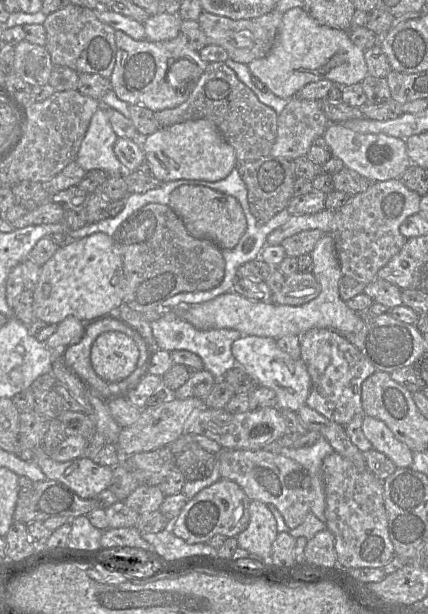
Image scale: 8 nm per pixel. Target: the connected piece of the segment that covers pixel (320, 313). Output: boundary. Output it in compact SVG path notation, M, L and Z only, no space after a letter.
M324 234L311 255L312 273L319 282L321 291L315 299L305 304L289 306L253 302L231 290L213 300L177 308L175 312L199 330L233 329L245 336L269 337L275 340L288 335L301 336L314 328L330 329L344 336L359 332L363 327L361 315L350 309L339 295L339 281L343 275L332 235Z

